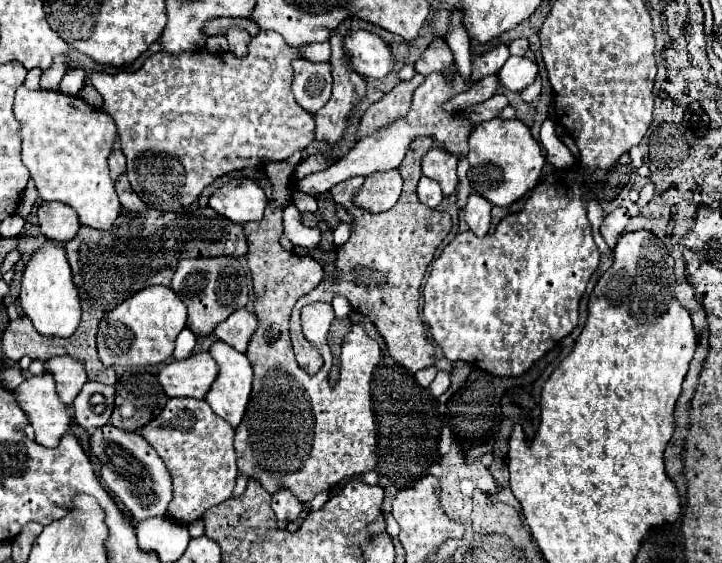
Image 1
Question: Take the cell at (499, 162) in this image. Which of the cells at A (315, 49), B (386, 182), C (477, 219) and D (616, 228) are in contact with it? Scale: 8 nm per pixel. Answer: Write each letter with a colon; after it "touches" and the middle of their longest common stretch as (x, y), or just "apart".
A: apart
B: apart
C: touches (483, 196)
D: apart

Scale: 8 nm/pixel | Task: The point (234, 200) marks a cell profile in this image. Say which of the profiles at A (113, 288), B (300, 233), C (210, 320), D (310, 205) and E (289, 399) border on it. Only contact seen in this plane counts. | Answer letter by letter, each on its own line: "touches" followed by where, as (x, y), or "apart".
A: touches (223, 216)
B: apart
C: apart
D: apart
E: touches (257, 220)

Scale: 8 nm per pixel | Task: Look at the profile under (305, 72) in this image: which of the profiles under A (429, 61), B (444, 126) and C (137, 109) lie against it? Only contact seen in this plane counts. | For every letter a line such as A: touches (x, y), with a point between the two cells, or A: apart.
A: apart
B: apart
C: touches (292, 91)

